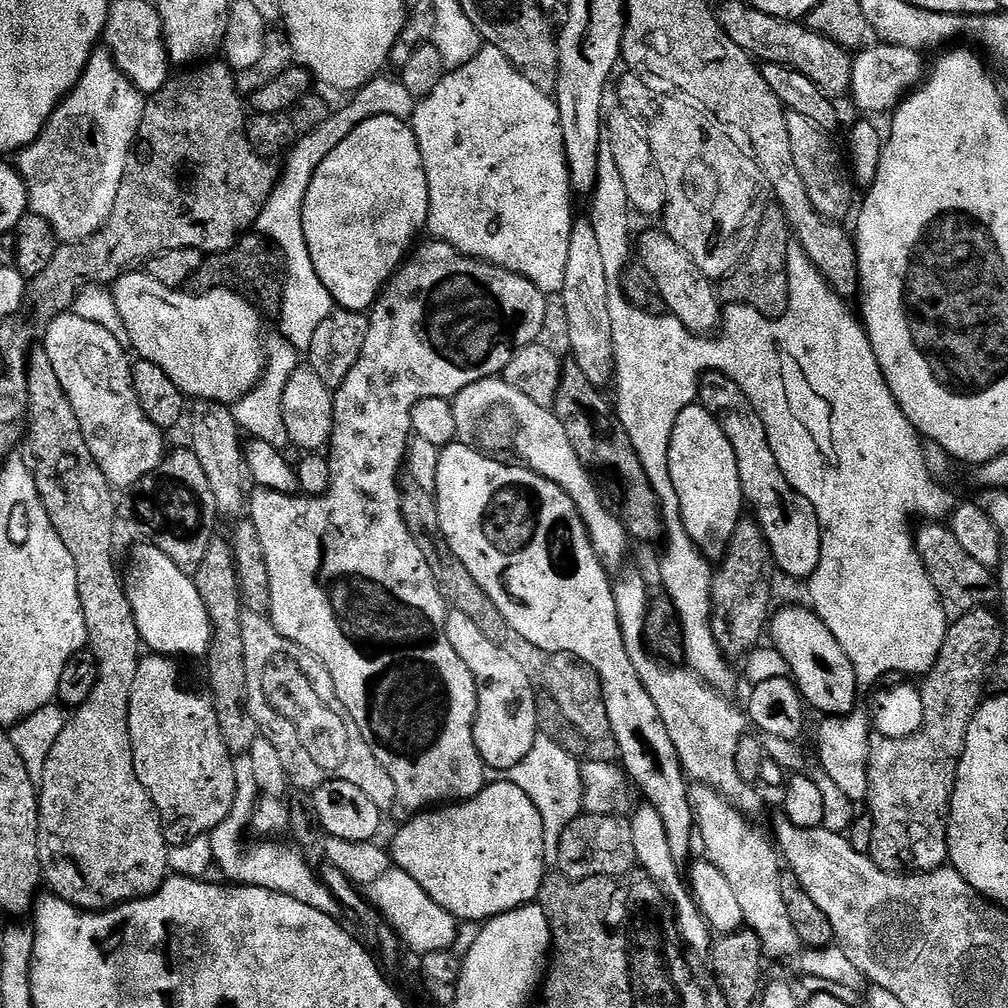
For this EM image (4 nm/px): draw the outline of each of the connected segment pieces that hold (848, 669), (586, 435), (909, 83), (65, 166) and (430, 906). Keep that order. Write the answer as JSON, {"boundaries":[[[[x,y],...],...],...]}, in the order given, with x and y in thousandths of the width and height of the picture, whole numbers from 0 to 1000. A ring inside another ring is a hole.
{"boundaries":[[[[805,602],[774,603],[764,611],[764,635],[780,653],[785,674],[794,685],[803,703],[811,702],[813,708],[835,710],[846,705],[851,695],[849,670],[839,653],[839,645],[831,641],[831,633],[811,612]]],[[[563,359],[557,364],[556,382],[552,388],[550,408],[554,419],[562,427],[562,435],[565,435],[565,442],[573,450],[573,454],[584,466],[600,464],[611,471],[615,479],[615,488],[619,491],[619,505],[614,505],[613,511],[619,517],[619,524],[628,537],[636,536],[639,540],[647,540],[659,531],[659,515],[655,509],[655,499],[645,482],[645,474],[637,466],[629,444],[625,442],[625,435],[620,431],[614,416],[603,406],[599,398],[600,390],[588,383],[573,367],[569,359]]],[[[869,42],[866,48],[857,46],[848,53],[845,62],[845,86],[843,88],[843,99],[846,99],[851,106],[854,107],[854,112],[865,113],[861,111],[878,111],[884,112],[886,108],[892,104],[893,100],[901,94],[902,90],[908,88],[911,83],[909,75],[916,76],[919,71],[919,60],[917,60],[912,51],[908,48],[900,48],[899,46],[887,46],[886,44],[878,44]]],[[[92,51],[79,80],[57,103],[36,139],[20,148],[18,170],[28,189],[30,210],[44,216],[61,239],[84,238],[103,224],[104,217],[111,210],[113,196],[117,196],[119,179],[138,136],[144,102],[141,92],[127,80],[125,73],[119,71],[111,53]]],[[[392,859],[386,861],[379,871],[375,871],[373,877],[364,878],[363,893],[366,898],[371,899],[377,906],[376,912],[384,917],[393,927],[394,934],[399,935],[407,943],[417,948],[427,946],[431,942],[445,943],[452,933],[452,920],[454,914],[438,899],[435,899],[407,867],[403,867],[398,861]]]]}

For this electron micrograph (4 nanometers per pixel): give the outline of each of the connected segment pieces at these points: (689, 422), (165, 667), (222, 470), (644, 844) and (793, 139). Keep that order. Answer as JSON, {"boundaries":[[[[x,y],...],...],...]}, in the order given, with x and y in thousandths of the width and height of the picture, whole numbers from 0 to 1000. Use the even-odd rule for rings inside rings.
{"boundaries":[[[[693,399],[681,403],[677,411],[673,411],[665,431],[663,458],[665,478],[669,478],[669,487],[673,490],[681,530],[685,530],[703,557],[717,557],[728,522],[735,515],[737,508],[734,507],[739,507],[740,497],[732,474],[728,442],[724,442],[724,435],[720,435],[716,423]]],[[[162,649],[144,650],[133,669],[127,705],[133,764],[137,768],[137,776],[141,776],[145,788],[149,788],[153,796],[163,824],[163,833],[168,839],[184,837],[197,829],[206,829],[228,808],[234,787],[232,750],[220,732],[214,703],[205,689],[186,687],[179,680],[175,659],[174,654]]],[[[196,397],[189,402],[188,413],[189,409],[190,418],[187,421],[187,429],[190,432],[188,446],[196,454],[196,458],[200,458],[200,467],[204,469],[204,475],[208,477],[208,486],[212,489],[215,509],[219,513],[237,513],[244,504],[244,488],[242,492],[242,484],[238,481],[244,476],[243,445],[240,440],[238,444],[240,426],[235,423],[229,404],[225,401]]],[[[639,796],[636,799],[636,802],[634,799],[626,807],[624,816],[625,831],[629,833],[631,856],[637,862],[638,868],[647,872],[659,886],[659,892],[663,894],[666,904],[669,906],[669,920],[678,939],[680,941],[688,940],[690,944],[694,944],[698,940],[699,943],[704,937],[704,922],[701,915],[698,914],[694,902],[690,900],[690,894],[687,892],[680,872],[676,868],[671,869],[674,858],[665,847],[665,837],[661,835],[661,821],[657,819],[657,813],[653,812],[653,804],[649,804],[647,798]]],[[[782,111],[779,119],[784,135],[784,153],[788,155],[788,165],[792,165],[796,185],[800,185],[800,192],[808,208],[812,208],[816,218],[836,219],[836,214],[845,206],[845,190],[847,191],[847,180],[838,156],[835,151],[833,156],[832,149],[821,140],[824,139],[822,132],[808,125],[804,117],[796,117],[796,113]]]]}

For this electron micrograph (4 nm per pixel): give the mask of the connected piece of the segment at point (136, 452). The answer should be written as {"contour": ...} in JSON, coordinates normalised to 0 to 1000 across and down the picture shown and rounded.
{"contour":[[[68,308],[48,320],[42,334],[42,344],[46,351],[50,351],[50,363],[54,363],[54,371],[58,371],[62,387],[65,387],[65,395],[77,415],[93,458],[112,485],[130,485],[142,472],[149,470],[149,466],[157,463],[165,451],[165,443],[163,444],[164,430],[157,423],[153,423],[149,415],[145,415],[135,395],[129,357],[123,354],[124,342],[118,341],[106,327],[101,327],[101,323],[85,319],[85,315],[77,315],[74,310]]]}

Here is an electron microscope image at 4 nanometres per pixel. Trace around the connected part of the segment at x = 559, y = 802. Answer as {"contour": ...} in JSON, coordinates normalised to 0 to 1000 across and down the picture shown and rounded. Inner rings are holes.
{"contour":[[[533,729],[530,740],[514,760],[505,762],[502,767],[503,774],[514,784],[522,784],[526,796],[534,804],[540,820],[540,851],[541,854],[551,855],[554,851],[554,839],[558,823],[566,813],[576,809],[579,797],[579,777],[575,771],[576,755],[562,748],[553,738],[544,732]]]}

